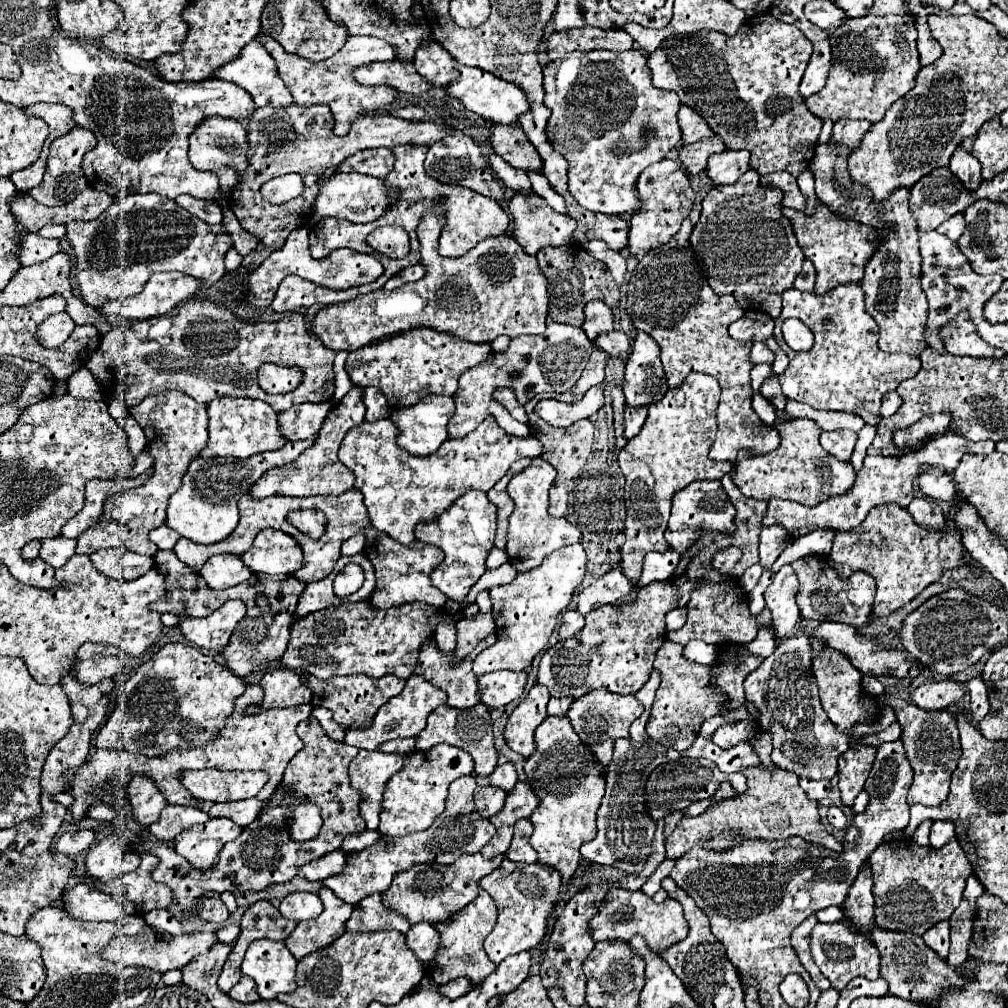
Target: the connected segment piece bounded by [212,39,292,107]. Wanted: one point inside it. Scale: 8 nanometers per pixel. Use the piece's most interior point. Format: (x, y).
(254, 70)

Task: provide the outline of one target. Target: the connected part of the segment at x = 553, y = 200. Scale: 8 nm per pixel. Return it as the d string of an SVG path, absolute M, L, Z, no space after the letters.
M528 173L528 177L530 177L532 185L534 185L534 191L536 191L536 193L538 193L538 195L540 195L556 213L566 215L568 207L566 207L564 199L550 187L550 183L546 181L546 177L544 177L542 173Z

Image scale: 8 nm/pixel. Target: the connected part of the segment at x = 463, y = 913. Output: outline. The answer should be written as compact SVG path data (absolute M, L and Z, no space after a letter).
M480 891L480 895L470 905L466 905L464 909L460 909L450 917L450 923L438 923L436 931L440 933L440 945L434 961L424 967L424 975L430 977L436 985L444 985L446 981L458 977L468 977L472 987L482 985L482 981L496 969L496 965L488 959L482 947L486 935L494 929L496 919L498 919L498 909L492 897L486 891Z

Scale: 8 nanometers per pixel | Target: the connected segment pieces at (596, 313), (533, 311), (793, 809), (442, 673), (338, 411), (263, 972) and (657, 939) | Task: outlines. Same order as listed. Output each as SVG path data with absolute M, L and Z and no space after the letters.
M588 301L588 305L584 307L584 313L586 313L586 319L582 329L590 341L594 341L598 333L612 331L612 311L604 301Z
M434 205L424 213L418 227L420 257L426 269L422 281L406 283L394 291L374 291L344 303L320 309L310 331L330 351L356 351L370 341L396 335L414 327L430 327L434 331L458 331L460 339L490 343L500 335L540 335L546 329L548 315L548 281L538 269L536 257L522 253L522 247L510 237L490 237L464 257L448 259L438 255L438 240L446 222L443 205Z
M758 733L752 739L754 749L760 755L762 767L750 767L742 773L748 777L748 789L742 795L736 795L730 801L720 801L718 805L710 805L710 813L702 813L702 817L684 817L676 829L666 837L666 857L668 859L680 859L684 857L692 847L704 847L712 851L726 851L734 845L740 845L744 841L764 839L788 839L788 837L802 837L808 843L822 845L826 849L832 849L840 853L844 847L840 841L836 841L832 835L828 835L818 819L818 801L810 799L802 787L798 785L798 775L790 771L768 771L772 765L770 761L770 733Z
M490 635L490 637L482 639L482 641L476 645L476 649L472 651L472 655L470 655L468 659L464 659L458 667L454 667L454 665L450 663L448 655L440 653L440 651L436 649L434 639L430 639L430 641L426 641L426 645L422 645L422 653L420 653L420 659L418 659L418 665L416 665L416 671L414 671L414 673L420 675L420 677L424 677L426 681L430 681L434 687L442 689L442 691L448 695L448 701L446 701L448 707L454 707L454 709L470 709L472 705L478 703L478 683L476 683L474 671L472 671L474 653L478 653L478 649L486 649L486 647L490 647L490 645L494 645L494 643L496 643L496 635Z
M354 385L344 395L344 399L328 413L328 417L326 417L326 421L324 421L324 425L320 429L318 441L312 445L312 449L306 449L306 453L302 453L302 457L298 457L298 461L294 461L294 465L284 465L284 467L272 469L270 473L262 475L260 481L256 485L252 485L250 493L254 493L256 497L285 495L302 498L318 495L336 496L348 491L348 489L352 489L354 487L354 481L352 481L354 473L350 473L350 469L346 469L338 461L336 453L338 453L340 441L344 439L346 431L364 421L366 407L364 407L364 401L362 401L362 393L364 393L364 389Z
M254 941L244 955L242 973L256 981L262 999L276 999L280 993L296 989L296 959L284 941Z
M610 889L604 903L600 905L598 913L590 919L592 939L606 941L606 939L622 939L630 941L634 935L644 935L650 949L656 953L668 949L670 945L682 941L688 935L688 923L684 921L682 907L674 899L666 899L662 903L654 903L642 891L628 891L628 889Z

